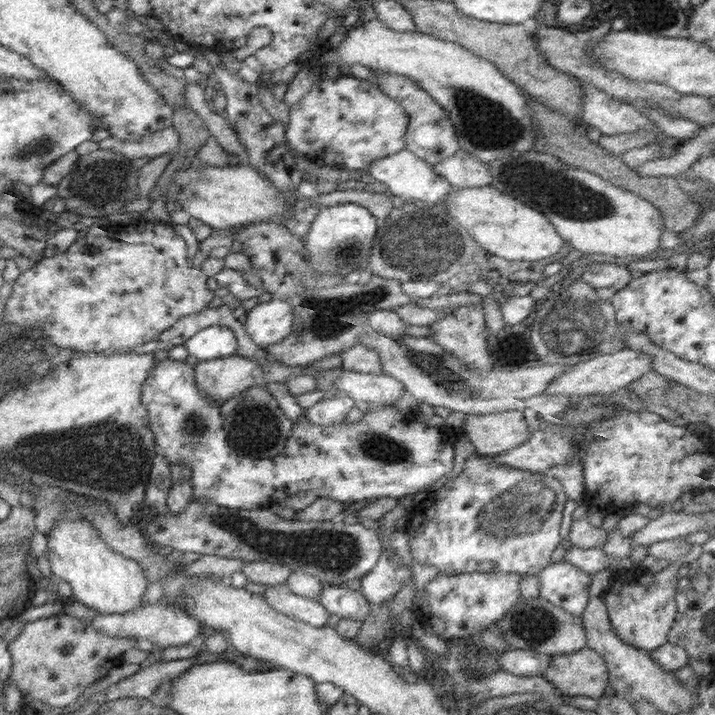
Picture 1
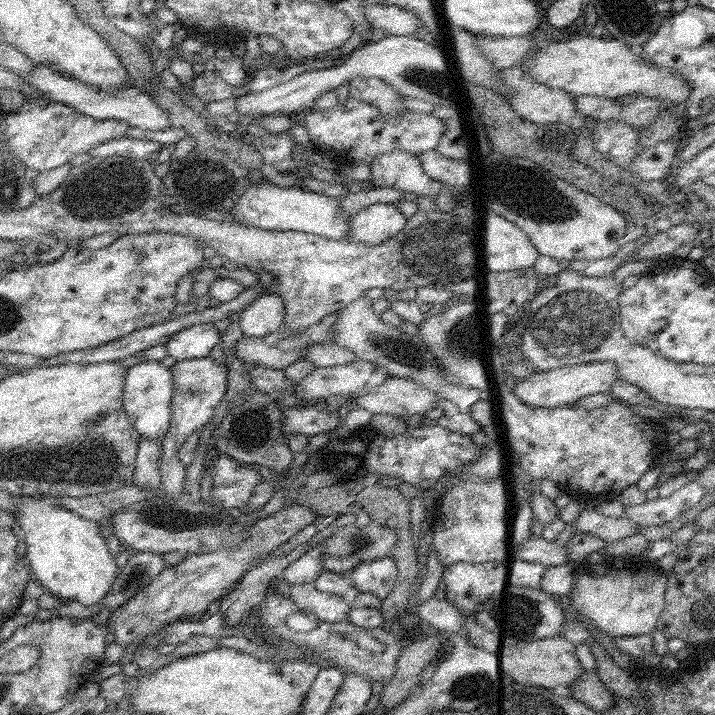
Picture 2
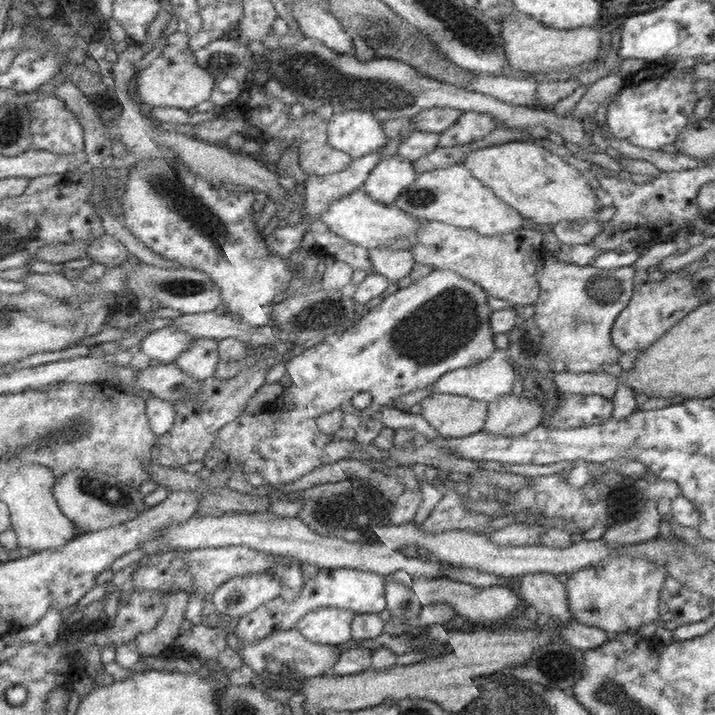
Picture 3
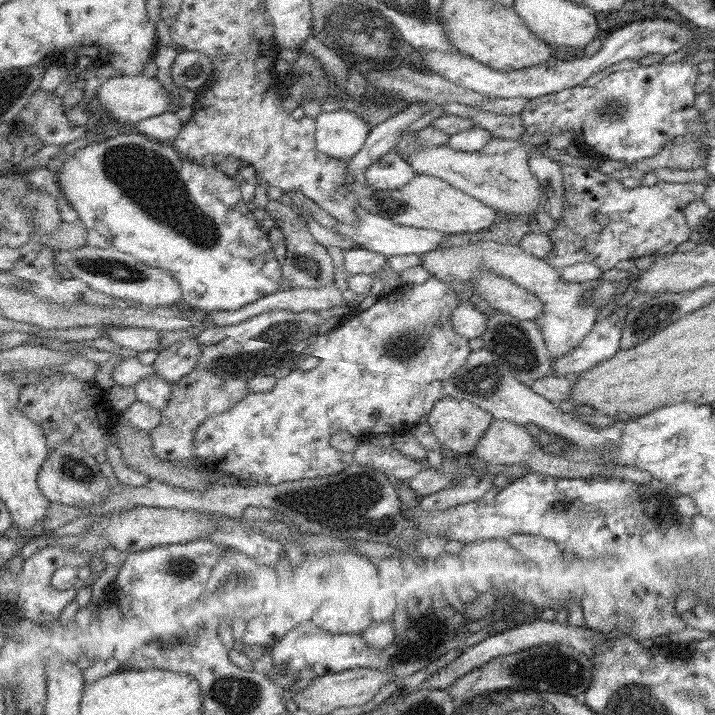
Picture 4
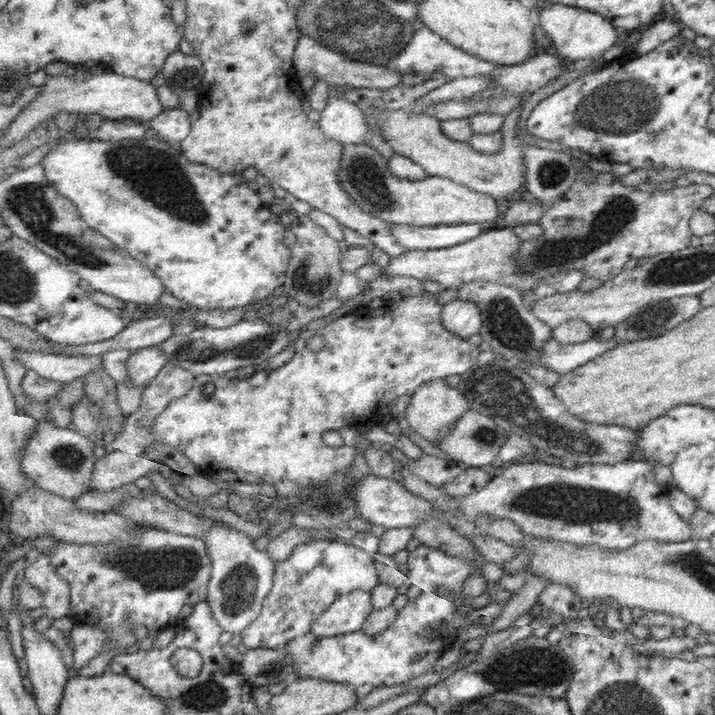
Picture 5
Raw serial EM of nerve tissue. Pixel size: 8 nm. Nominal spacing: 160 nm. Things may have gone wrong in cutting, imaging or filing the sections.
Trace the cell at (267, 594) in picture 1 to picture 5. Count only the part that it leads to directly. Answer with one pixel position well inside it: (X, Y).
(346, 615)

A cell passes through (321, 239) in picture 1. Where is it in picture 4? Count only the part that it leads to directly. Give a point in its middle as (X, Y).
(390, 172)

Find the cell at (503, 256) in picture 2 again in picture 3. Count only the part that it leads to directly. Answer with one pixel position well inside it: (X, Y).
(449, 194)

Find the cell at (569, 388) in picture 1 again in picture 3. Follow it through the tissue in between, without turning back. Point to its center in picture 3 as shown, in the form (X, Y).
(511, 415)

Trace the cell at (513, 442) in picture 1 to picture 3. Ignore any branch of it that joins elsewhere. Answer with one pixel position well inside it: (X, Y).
(455, 417)

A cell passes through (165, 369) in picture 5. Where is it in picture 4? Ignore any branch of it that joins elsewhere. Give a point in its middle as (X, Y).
(200, 394)

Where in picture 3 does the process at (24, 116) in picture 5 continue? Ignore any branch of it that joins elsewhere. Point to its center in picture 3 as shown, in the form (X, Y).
(172, 80)

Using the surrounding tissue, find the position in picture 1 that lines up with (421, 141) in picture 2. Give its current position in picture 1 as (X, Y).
(401, 133)

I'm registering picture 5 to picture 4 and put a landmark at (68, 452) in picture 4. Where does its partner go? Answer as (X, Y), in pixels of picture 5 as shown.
(73, 452)

